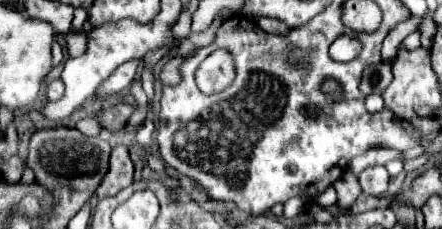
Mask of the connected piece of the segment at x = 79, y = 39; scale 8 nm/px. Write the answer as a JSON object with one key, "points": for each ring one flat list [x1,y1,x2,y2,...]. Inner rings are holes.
{"points":[[71,32,67,34,67,54,69,58,75,58,75,56,81,56,81,52,85,52,85,44,87,44,87,38,83,32]]}

